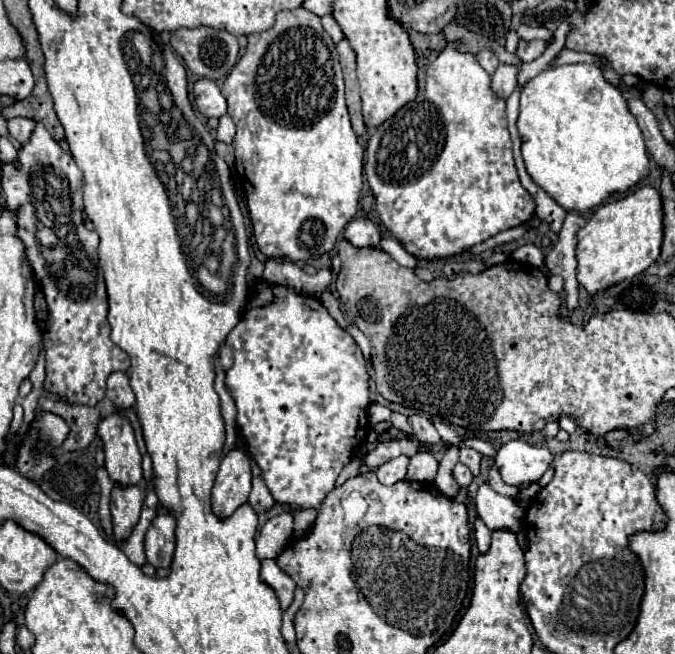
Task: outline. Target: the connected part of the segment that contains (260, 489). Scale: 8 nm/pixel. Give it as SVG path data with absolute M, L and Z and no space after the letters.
M252 461L252 493L250 493L250 497L248 497L248 503L260 513L262 509L270 509L276 501L274 501L274 497L272 497L272 493L268 491L268 487L266 487L266 483L262 481L262 477L260 477L260 469L258 469L258 465Z

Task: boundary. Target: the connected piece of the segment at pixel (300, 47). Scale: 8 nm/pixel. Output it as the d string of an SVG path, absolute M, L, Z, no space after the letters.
M304 7L280 11L274 27L248 37L246 53L226 77L222 95L228 101L228 115L238 129L232 141L236 167L242 167L244 177L252 183L246 203L258 249L268 259L286 259L292 263L330 253L340 231L358 211L364 149L350 125L336 47L324 31L320 17Z

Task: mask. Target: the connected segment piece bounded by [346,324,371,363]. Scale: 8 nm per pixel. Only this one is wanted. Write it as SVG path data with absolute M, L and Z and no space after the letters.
M353 324L347 326L347 331L360 347L365 359L370 363L371 345L369 339Z

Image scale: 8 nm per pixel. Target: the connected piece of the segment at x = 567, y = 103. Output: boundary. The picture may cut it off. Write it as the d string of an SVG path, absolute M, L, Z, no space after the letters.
M594 63L560 65L530 79L520 95L520 117L516 125L528 175L566 211L584 213L602 205L610 195L628 191L650 171L650 157L636 119L628 113L622 93L606 83L600 67Z

